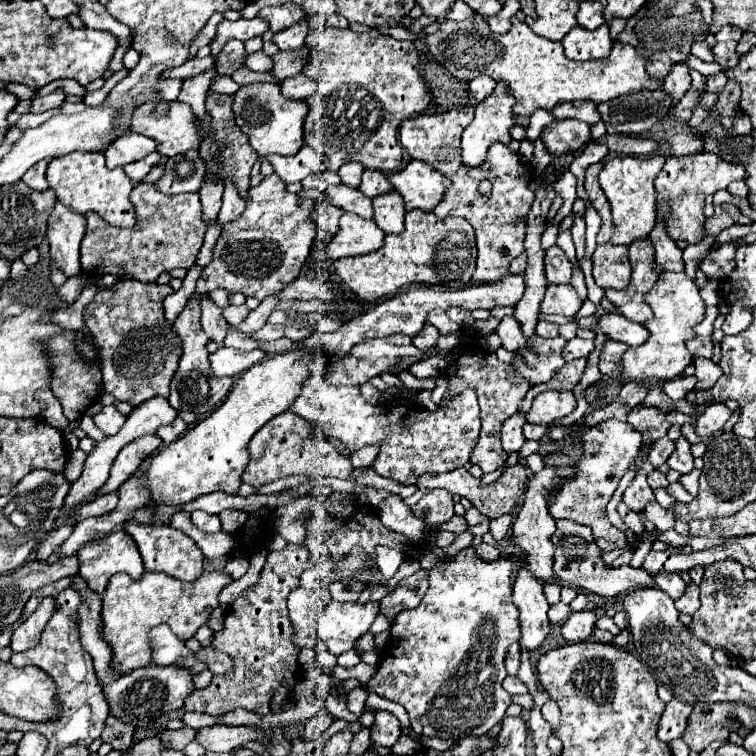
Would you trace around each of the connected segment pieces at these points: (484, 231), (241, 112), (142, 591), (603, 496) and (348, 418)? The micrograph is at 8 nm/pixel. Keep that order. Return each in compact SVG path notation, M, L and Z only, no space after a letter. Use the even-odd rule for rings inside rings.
M460 106L438 114L420 114L402 122L400 126L400 142L408 150L412 158L428 162L434 170L444 174L452 184L444 192L444 198L434 208L434 214L446 218L446 214L466 218L476 230L478 242L478 266L472 276L472 282L496 282L506 276L508 264L524 250L524 234L526 234L526 218L530 206L534 202L534 192L530 190L532 168L518 152L512 152L506 144L494 142L488 148L486 162L480 166L462 164L462 146L460 136L468 126L470 116L474 114L474 106ZM480 182L492 182L490 196L480 194Z
M272 82L264 84L248 84L242 86L234 94L232 104L236 124L240 130L248 136L250 146L256 150L260 158L268 154L280 154L280 156L292 156L298 152L302 142L302 124L308 114L308 104L304 100L288 100L280 94L280 86Z
M144 570L140 580L132 580L128 574L114 574L104 590L102 614L104 614L104 638L114 648L114 668L128 674L136 668L144 668L152 660L150 630L160 624L168 624L178 638L188 640L196 630L206 624L210 612L218 608L220 590L232 582L222 570L202 572L194 582L182 582L164 572Z
M610 418L606 422L600 422L598 426L590 428L588 434L582 438L584 454L576 462L576 476L568 478L554 494L552 502L548 502L548 510L552 518L568 518L580 524L586 524L592 528L596 544L603 553L612 552L616 548L622 548L626 544L626 536L614 528L606 514L606 504L610 502L614 490L618 488L620 478L628 470L632 458L638 454L642 444L642 434L632 428L628 422L620 422L616 418Z
M310 376L288 410L321 428L326 436L342 438L350 446L378 444L380 452L372 470L398 484L416 484L418 476L426 472L452 472L466 466L480 438L478 402L472 388L452 396L448 406L430 412L410 398L370 404L356 386L332 386L324 376Z

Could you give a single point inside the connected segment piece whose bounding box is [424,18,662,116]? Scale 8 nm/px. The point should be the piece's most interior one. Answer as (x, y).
(540, 75)

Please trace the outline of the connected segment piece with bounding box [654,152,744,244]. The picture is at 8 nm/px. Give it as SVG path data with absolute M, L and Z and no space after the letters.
M704 152L694 156L682 156L682 158L668 158L662 172L656 176L656 200L660 204L670 202L670 216L664 218L668 224L666 230L672 240L686 240L688 244L696 244L704 238L704 196L714 194L718 190L728 188L730 182L744 178L744 166L726 162L722 156Z

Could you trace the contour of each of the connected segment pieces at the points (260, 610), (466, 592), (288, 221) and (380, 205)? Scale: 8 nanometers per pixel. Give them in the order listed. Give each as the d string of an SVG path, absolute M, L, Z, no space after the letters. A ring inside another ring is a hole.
M288 544L284 550L278 552L270 552L266 558L266 564L260 572L260 580L244 590L234 604L230 606L225 615L223 629L214 634L212 646L216 650L227 653L234 658L234 668L230 674L224 676L214 676L210 686L196 690L188 696L188 700L184 702L184 708L188 712L204 712L204 714L212 714L212 716L222 716L230 710L236 708L244 708L248 712L254 712L258 716L266 716L266 714L278 714L284 712L286 702L296 702L296 682L298 682L298 648L292 646L292 628L288 622L288 610L286 610L286 598L288 594L298 588L298 578L300 572L306 570L308 566L312 566L310 562L310 550L306 544Z
M464 548L454 556L452 566L434 566L430 570L430 576L428 576L430 578L430 588L424 594L420 606L414 608L414 610L406 610L406 612L398 614L396 620L392 622L390 636L394 638L392 640L394 644L390 648L390 656L388 656L388 660L380 662L376 676L368 682L368 688L374 690L376 694L388 698L388 700L394 700L394 702L402 704L408 710L408 716L412 720L412 730L416 734L422 734L422 736L428 736L428 738L438 736L438 738L444 738L444 740L448 740L448 738L466 738L466 736L484 736L490 728L494 728L504 718L508 706L512 704L512 696L502 688L502 680L506 678L504 656L506 656L508 646L512 642L520 640L518 610L516 610L514 602L512 602L512 570L514 570L514 564L508 558L500 558L498 562L482 562L478 558L478 554L474 552L474 548Z
M276 174L250 188L242 216L222 226L222 234L212 250L212 262L202 270L196 292L208 294L216 288L226 288L228 292L242 292L262 300L286 288L298 276L316 236L312 208L314 200L290 194Z
M394 190L380 194L374 200L374 222L386 234L398 234L404 230L404 200Z

